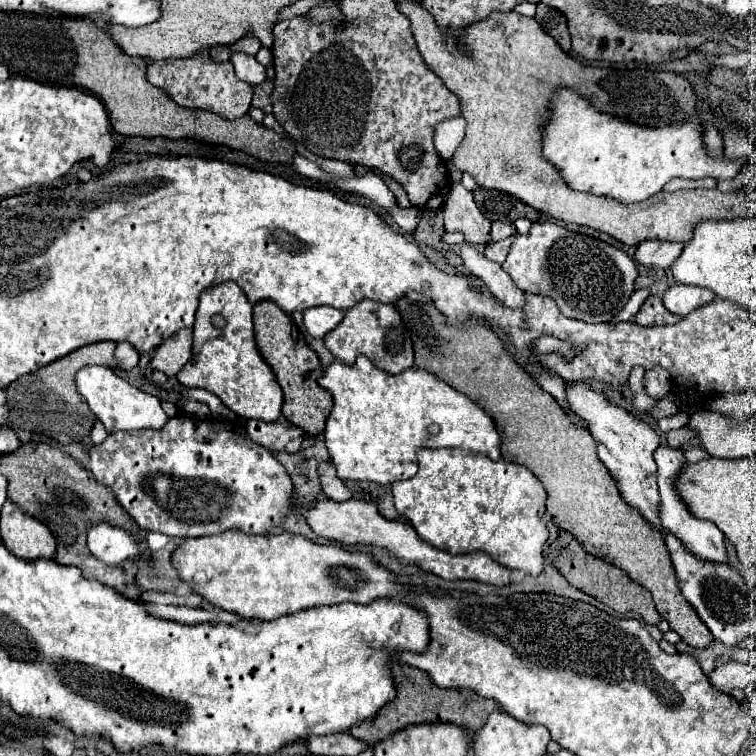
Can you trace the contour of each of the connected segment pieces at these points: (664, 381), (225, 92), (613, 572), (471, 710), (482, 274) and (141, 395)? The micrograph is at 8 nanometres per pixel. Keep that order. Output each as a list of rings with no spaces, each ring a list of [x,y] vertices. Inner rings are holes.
[[[654,367],[652,371],[646,371],[644,373],[644,391],[654,399],[662,399],[670,391],[668,371],[664,371],[664,367]]]
[[[208,53],[196,55],[192,59],[162,59],[152,61],[148,65],[148,81],[160,89],[164,89],[172,99],[190,109],[206,109],[224,119],[238,119],[250,109],[252,87],[234,75],[232,65],[220,65],[210,61]]]
[[[560,531],[558,533],[556,541],[548,547],[548,559],[566,577],[566,581],[570,585],[574,585],[576,589],[592,595],[594,599],[598,599],[600,603],[608,605],[610,609],[614,609],[618,613],[634,611],[650,625],[658,625],[660,623],[662,617],[658,615],[658,611],[654,607],[654,601],[648,595],[648,591],[644,587],[640,587],[638,583],[634,583],[624,571],[620,571],[612,563],[606,563],[604,559],[598,559],[598,557],[592,557],[590,553],[586,553],[582,549],[582,545],[568,531]]]
[[[392,663],[390,671],[392,671],[394,683],[396,683],[396,699],[392,699],[392,703],[388,703],[388,707],[382,707],[380,715],[376,715],[376,719],[372,719],[372,723],[360,723],[360,727],[352,727],[352,731],[350,731],[356,739],[366,741],[370,745],[376,743],[378,739],[388,737],[392,731],[408,727],[410,723],[444,721],[444,723],[456,723],[464,729],[474,729],[474,727],[478,729],[486,721],[488,713],[498,707],[498,703],[494,703],[492,699],[480,697],[476,693],[472,699],[470,689],[442,689],[442,687],[434,685],[432,679],[424,671],[408,667],[408,665]]]
[[[462,243],[460,257],[464,267],[478,279],[484,281],[488,291],[508,309],[524,309],[526,293],[522,293],[510,279],[510,275],[502,269],[500,263],[486,259],[474,245]]]
[[[90,365],[90,367],[80,369],[76,375],[76,387],[78,387],[80,395],[88,401],[88,405],[96,413],[96,417],[104,423],[108,433],[126,431],[126,429],[144,429],[144,427],[160,429],[170,419],[166,415],[166,411],[162,409],[162,403],[158,397],[140,391],[138,387],[130,385],[126,379],[118,377],[108,367]]]

